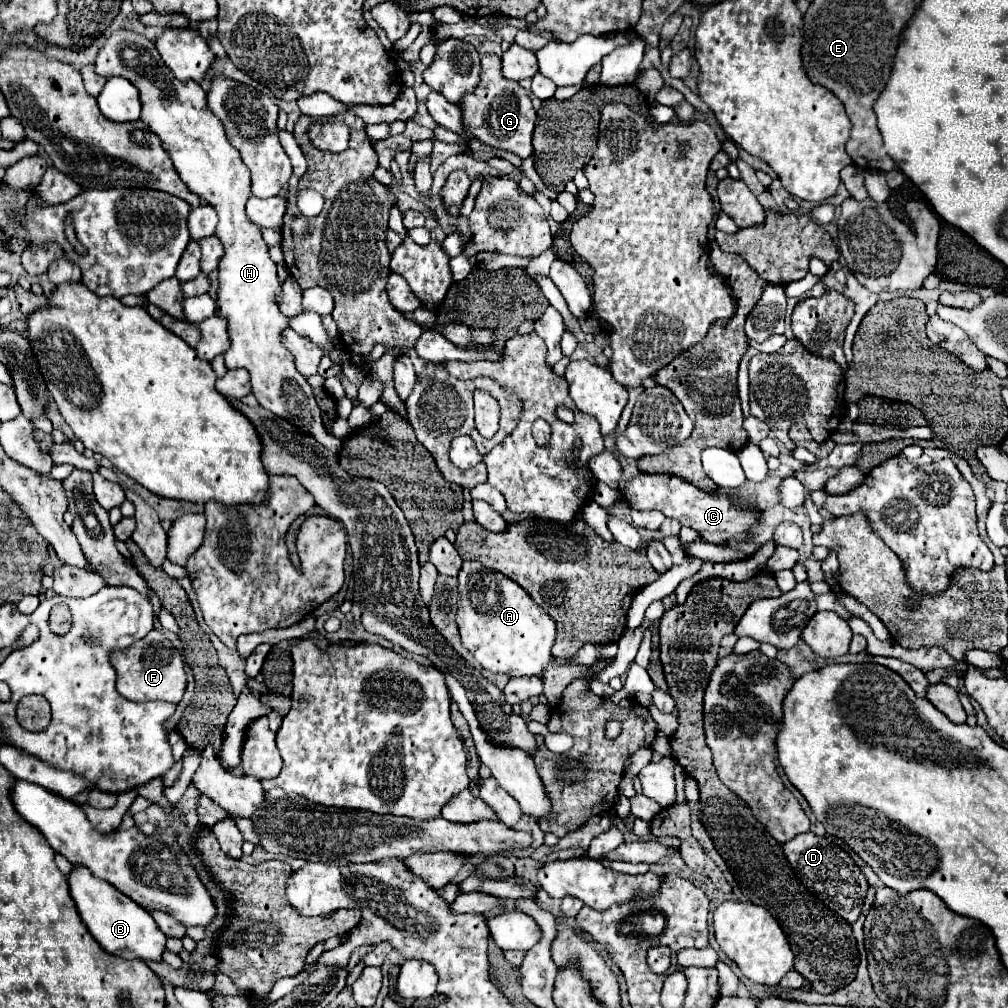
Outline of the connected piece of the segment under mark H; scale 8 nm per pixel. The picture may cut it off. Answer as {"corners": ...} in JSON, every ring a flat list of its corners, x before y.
{"corners":[[117,30,115,34,111,34,111,38,105,42,105,46,101,48,101,52,97,56,95,70,103,78,123,76,137,86,137,90,141,92,141,118,143,118,143,122,149,124,151,130,161,138,163,150,173,160,181,180,189,186,189,190,195,192,197,196,201,196,201,200,205,200,207,204,211,204,217,210,219,224,215,228,215,234,225,248,225,254,219,260,219,268,217,268,217,272,219,272,217,314,227,320,227,332,231,338,231,348,225,352,225,366,227,368,247,368,251,374,251,392,263,408,271,410,275,416,291,420,291,424,295,424,303,432,315,436,315,440,319,440,319,444,323,444,325,448,329,448,331,452,337,454,341,450,341,440,327,434,323,420,321,420,321,410,319,410,315,396,313,396,313,388,297,372,295,362,293,362,293,354,283,344,283,332,289,328,289,318,279,310,279,302,275,300,281,294,281,282,277,278,277,266,269,256,269,246,263,240,261,226,253,224,245,212,245,204,251,198,249,172,247,172,247,166,243,164,239,152,229,144,225,130,223,130,223,124,209,110,207,94,203,92,203,88,199,84,179,82,173,76,173,72,165,68,155,44,151,40,147,40,145,36,139,36,139,34,129,32,129,30]]}

